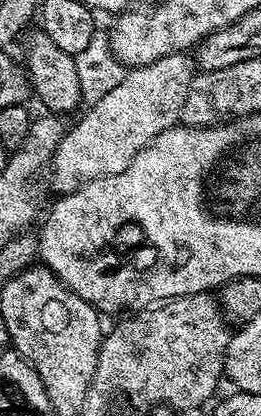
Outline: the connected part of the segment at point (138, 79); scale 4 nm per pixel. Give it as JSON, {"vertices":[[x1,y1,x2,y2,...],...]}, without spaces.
{"vertices":[[173,52,146,66,129,69,120,86,89,105,87,112,83,111,77,117,79,120,67,127,48,165,55,193,75,192,88,182,128,170,140,150,181,121,184,102,196,75,195,61,188,57,186,52]]}

